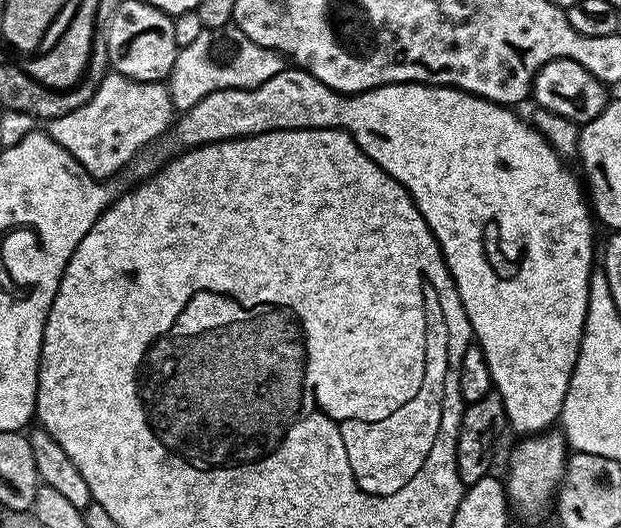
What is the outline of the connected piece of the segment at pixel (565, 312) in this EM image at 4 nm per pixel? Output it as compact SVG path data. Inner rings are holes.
M286 68L286 69L283 69L283 70L280 70L280 72L278 72L278 74L276 74L276 75L275 75L275 76L271 76L271 80L267 80L267 81L266 81L266 82L264 82L264 83L263 83L263 84L259 84L259 85L258 85L258 86L256 86L256 87L255 87L255 88L254 88L254 90L244 90L244 89L243 89L243 88L227 88L227 89L226 89L226 90L216 90L216 91L215 91L215 92L211 92L211 93L210 93L210 94L208 94L208 95L207 95L207 96L203 96L203 100L199 100L199 104L195 104L195 105L194 105L194 106L193 106L193 107L192 107L192 108L191 108L191 109L189 109L189 110L186 110L186 111L184 111L184 113L182 113L182 114L181 114L181 115L180 115L180 117L178 117L178 118L177 118L177 119L176 119L176 121L174 121L174 123L173 123L173 125L172 125L172 126L170 126L170 127L169 127L169 129L168 129L168 131L167 131L167 133L166 133L166 134L165 134L165 135L164 135L164 136L162 136L162 137L160 137L160 138L158 138L158 139L157 139L157 141L155 141L155 142L151 142L151 143L149 143L149 145L148 145L148 146L146 146L146 147L145 147L145 149L144 149L144 150L142 150L142 151L141 151L141 153L140 153L140 154L138 154L138 155L137 155L137 157L136 157L136 159L135 159L135 161L134 161L134 162L133 162L133 163L132 163L132 166L131 166L131 171L132 171L132 170L133 170L133 174L134 174L134 176L135 176L135 177L134 177L134 179L137 179L137 180L144 180L144 179L146 179L146 178L152 178L152 177L153 177L153 175L154 175L154 174L156 174L156 173L157 173L157 171L158 171L158 170L160 170L160 169L161 169L161 167L162 167L162 166L164 166L164 165L165 165L165 163L166 163L166 162L168 162L168 161L169 161L169 159L170 159L170 158L172 158L172 157L174 157L174 155L176 155L176 154L177 154L177 153L178 153L178 152L184 152L184 151L187 151L187 150L194 150L194 149L195 149L195 148L196 148L196 147L197 147L197 146L206 146L206 144L208 144L208 142L225 142L225 141L227 141L227 139L229 139L229 138L250 138L250 137L251 137L251 136L255 136L255 135L256 135L256 134L262 134L262 133L263 133L263 132L271 132L271 131L272 131L272 130L346 130L346 131L347 131L347 132L348 132L348 133L349 133L349 134L350 134L350 136L352 136L352 138L353 138L353 139L354 139L354 140L355 140L355 144L359 144L359 148L363 148L363 152L364 152L364 153L365 153L365 154L366 154L366 155L367 155L367 156L371 156L371 157L372 157L372 158L373 158L373 159L374 159L374 160L375 160L375 164L379 164L379 168L383 168L383 172L387 172L387 173L388 173L388 174L389 174L389 175L391 175L391 177L392 177L392 178L394 178L394 179L395 179L395 180L399 180L399 184L403 184L403 188L404 188L404 189L405 189L405 191L407 191L407 192L408 192L408 194L409 194L409 196L410 196L410 198L412 198L412 200L413 200L413 202L414 202L414 203L415 203L415 204L416 204L416 205L417 205L417 207L418 207L418 208L419 208L419 212L420 212L420 213L421 213L421 215L422 215L422 216L423 216L423 217L424 217L424 218L425 218L425 222L426 222L426 223L427 223L427 225L429 225L429 227L430 227L430 228L431 228L431 232L432 232L432 233L433 233L433 234L434 234L434 236L436 236L436 237L437 237L437 243L438 243L438 244L440 244L440 246L441 246L441 254L442 254L442 255L443 255L443 257L444 257L444 258L445 258L445 263L447 263L447 265L448 265L448 266L449 266L449 271L450 271L450 272L451 272L451 276L452 276L452 277L453 277L453 282L454 282L454 284L455 284L455 285L457 285L457 291L458 291L458 292L459 292L459 296L460 296L460 297L461 297L461 299L462 299L462 300L463 300L463 308L464 308L464 309L465 309L465 311L466 311L466 312L467 312L467 316L468 316L468 317L469 317L469 324L470 324L470 326L472 326L472 327L473 327L473 338L474 338L474 339L475 339L475 342L476 342L476 345L479 345L479 346L481 346L481 347L482 347L482 348L483 348L483 356L487 356L487 368L491 368L491 376L492 376L492 377L493 377L493 390L494 390L494 391L495 391L495 393L497 393L497 394L498 394L498 396L500 396L500 397L501 397L501 399L502 399L502 400L503 400L503 408L504 408L504 409L505 409L505 417L506 417L506 419L507 419L507 426L508 426L508 429L509 429L509 430L510 430L510 431L512 431L512 430L514 430L514 432L515 432L515 433L517 433L517 436L528 436L528 435L531 435L531 434L539 434L539 433L542 433L542 432L545 432L545 431L548 431L548 430L549 430L549 429L550 429L550 427L552 427L552 426L549 426L549 425L551 425L551 424L552 424L552 422L553 422L553 425L554 425L554 423L556 423L556 422L557 422L557 421L558 421L558 419L560 419L560 416L561 416L561 409L562 409L562 408L563 408L563 400L564 400L564 399L565 399L565 397L566 397L566 396L567 396L567 388L568 388L568 387L569 387L569 381L570 381L570 380L571 380L571 372L572 372L572 371L573 371L573 369L574 369L574 368L575 368L575 360L576 360L576 359L577 359L577 353L578 353L578 352L579 352L579 344L580 344L580 343L581 343L581 337L582 337L582 336L583 336L583 324L584 324L584 323L585 323L585 317L586 317L586 316L587 316L587 292L588 292L588 291L589 291L589 278L590 278L590 277L591 277L591 275L592 275L592 274L593 274L593 271L594 271L594 269L595 269L595 263L593 263L593 226L594 226L594 227L595 227L595 218L594 218L594 215L593 215L593 214L592 214L592 213L591 213L591 206L590 206L590 203L589 203L589 202L588 202L588 201L587 201L587 194L586 194L586 191L585 191L585 190L584 190L584 189L583 189L583 186L582 186L582 183L581 183L581 182L580 182L580 181L579 181L579 178L578 178L578 182L579 182L579 183L577 183L577 178L576 178L576 176L575 176L575 175L573 175L573 174L572 174L572 172L571 172L571 171L569 171L569 170L568 170L568 168L567 168L567 167L565 167L565 166L568 166L568 165L566 165L566 163L565 163L565 162L564 162L564 161L563 161L563 159L562 159L562 158L561 158L561 157L560 157L560 155L558 155L558 154L557 154L557 153L556 153L556 151L554 151L554 150L553 150L553 148L552 148L552 145L551 145L551 143L549 143L549 142L548 142L548 141L547 141L547 139L545 139L545 138L544 138L544 136L542 136L542 134L541 134L541 133L540 133L540 131L538 131L538 130L537 130L537 129L536 129L536 127L534 127L534 126L533 126L533 125L532 125L532 124L530 124L530 123L529 123L529 122L528 122L528 121L526 121L526 119L525 119L525 118L524 118L524 117L523 117L523 119L521 119L521 118L520 118L520 116L519 116L519 115L517 115L517 114L513 114L513 113L517 113L517 112L514 112L514 111L513 111L513 110L512 110L512 109L510 109L510 107L508 107L508 106L500 106L500 104L498 104L498 102L489 102L489 101L488 101L488 100L487 100L487 99L485 99L485 98L480 98L480 96L478 96L478 95L477 95L477 94L469 94L469 93L468 93L468 92L467 92L467 91L466 91L466 90L457 90L457 89L456 89L456 88L454 88L454 87L453 87L453 86L427 86L427 85L425 85L425 83L424 83L424 82L393 82L393 83L391 83L391 84L390 84L390 86L377 86L377 87L375 87L375 88L374 88L374 90L364 90L364 91L363 91L363 93L361 93L361 94L350 94L350 95L347 95L347 94L341 94L341 93L340 93L340 92L339 92L339 91L337 91L337 90L333 90L333 89L332 89L332 88L330 88L330 86L328 86L328 85L327 85L327 84L323 84L323 83L322 83L322 82L320 82L320 81L319 81L319 79L318 79L318 78L316 78L316 77L315 77L315 76L311 76L311 75L310 75L310 74L308 74L308 73L307 73L307 72L306 72L306 71L305 71L305 70L302 70L302 69L300 69L300 68Z

